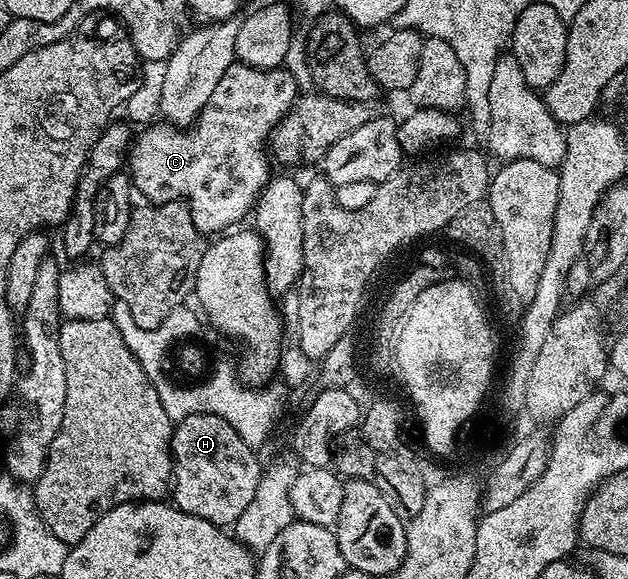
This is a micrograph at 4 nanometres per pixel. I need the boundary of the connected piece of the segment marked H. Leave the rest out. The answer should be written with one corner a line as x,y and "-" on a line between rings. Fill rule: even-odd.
193,414
189,418
178,421
171,434
171,458
173,461
173,503
185,514
193,514
197,518
205,518
205,522
213,522
220,526
231,526
241,514
245,514
245,506
253,502
253,494
257,494
259,480
265,468
257,457
256,449
248,446
245,438
225,422
225,418
217,418
217,414

